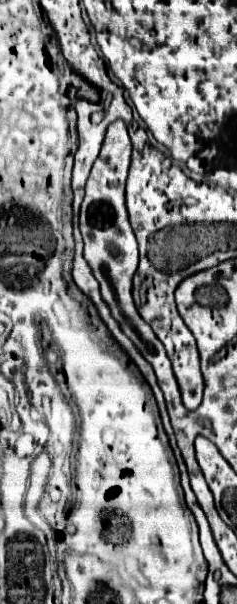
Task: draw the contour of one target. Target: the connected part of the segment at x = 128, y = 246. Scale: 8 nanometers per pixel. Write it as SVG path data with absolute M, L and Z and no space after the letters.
M115 121L107 127L105 141L101 147L101 153L91 169L89 181L85 185L85 199L81 205L81 235L85 243L85 259L89 267L93 269L95 279L101 285L101 295L111 307L113 317L119 321L121 329L125 335L139 347L143 357L153 365L159 387L163 389L163 395L167 397L167 409L169 411L185 411L179 395L179 387L171 369L171 363L167 359L165 347L153 333L153 329L141 319L133 305L131 297L131 279L137 269L139 253L137 253L137 241L133 235L133 229L127 219L127 209L125 209L125 179L127 179L127 169L131 161L131 141L127 135L127 127L123 121Z

